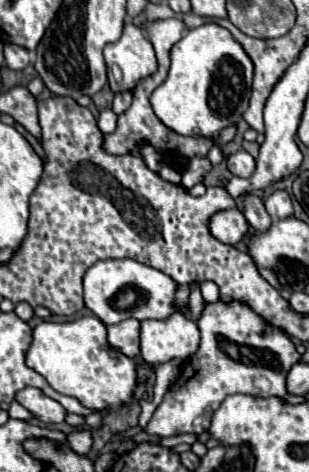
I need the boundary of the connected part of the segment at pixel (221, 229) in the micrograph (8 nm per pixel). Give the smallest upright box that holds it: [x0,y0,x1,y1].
[210,207,250,245]

